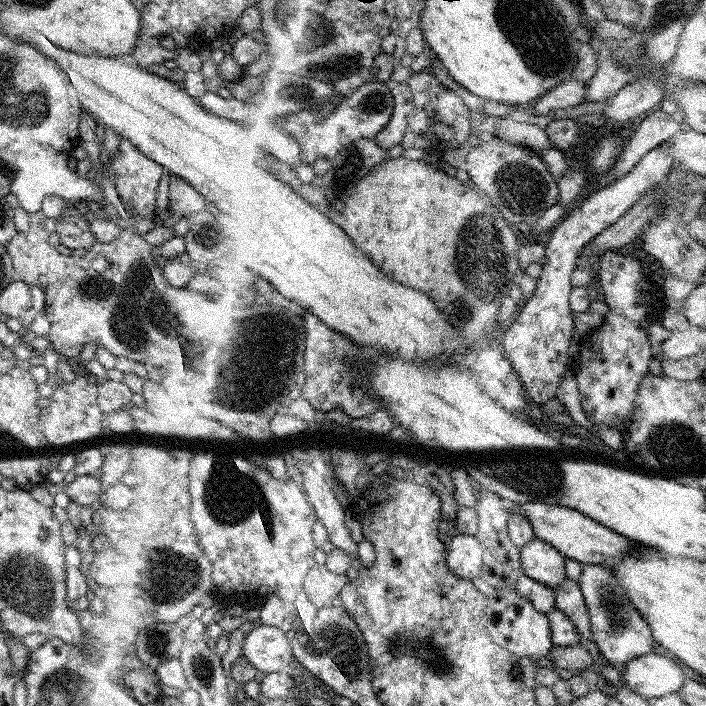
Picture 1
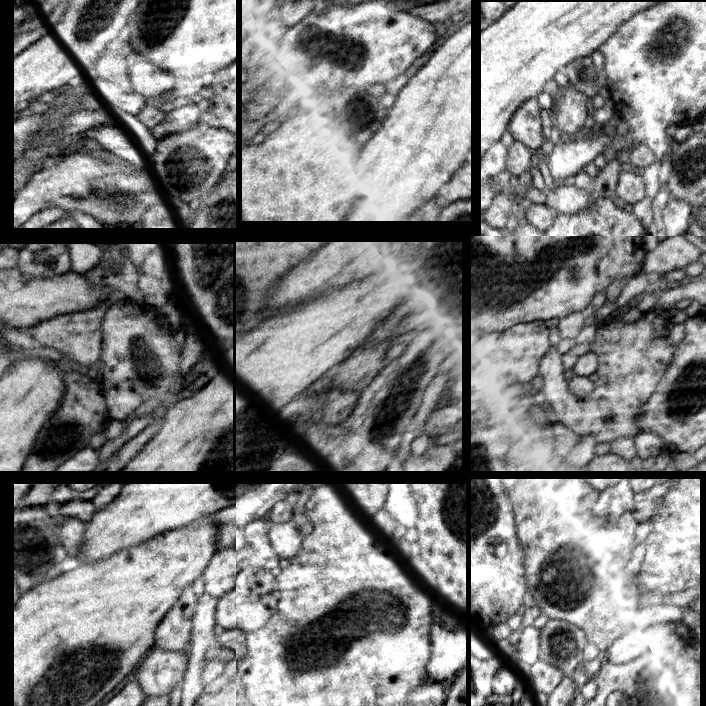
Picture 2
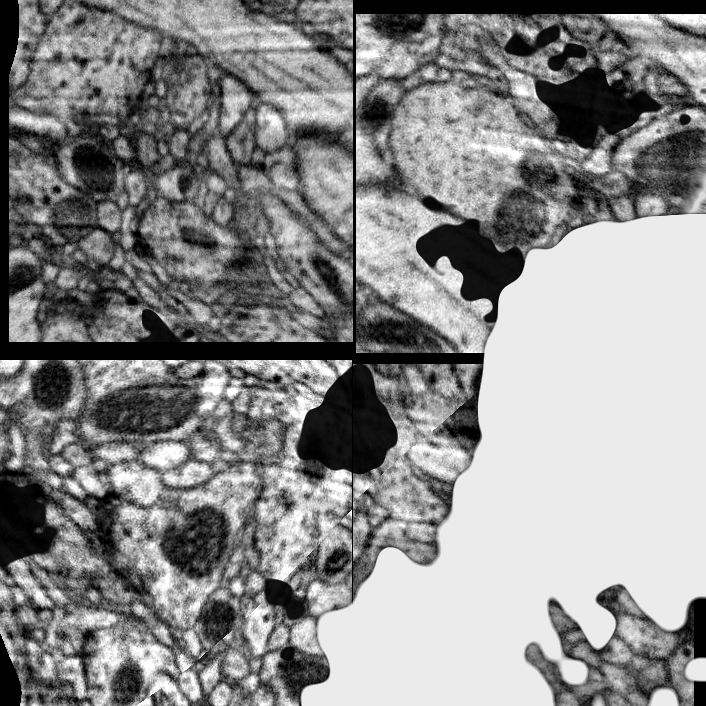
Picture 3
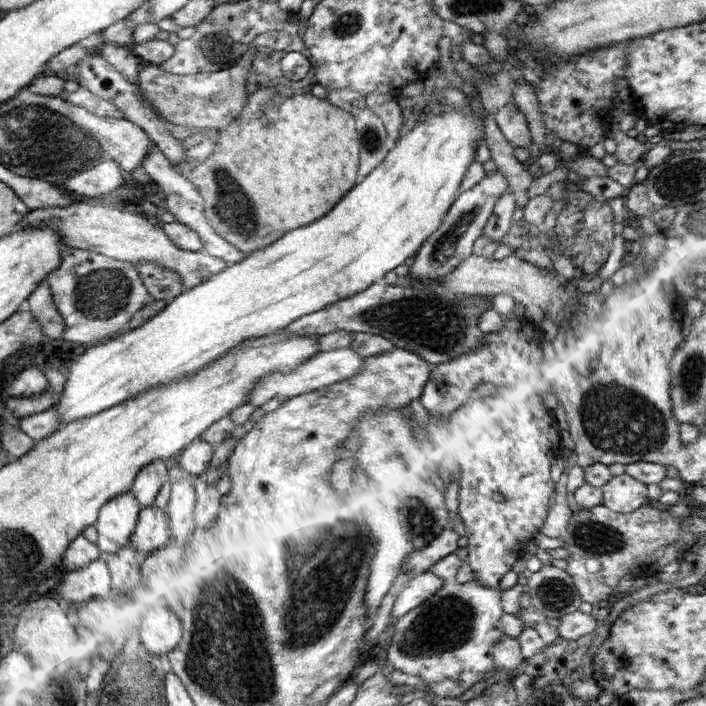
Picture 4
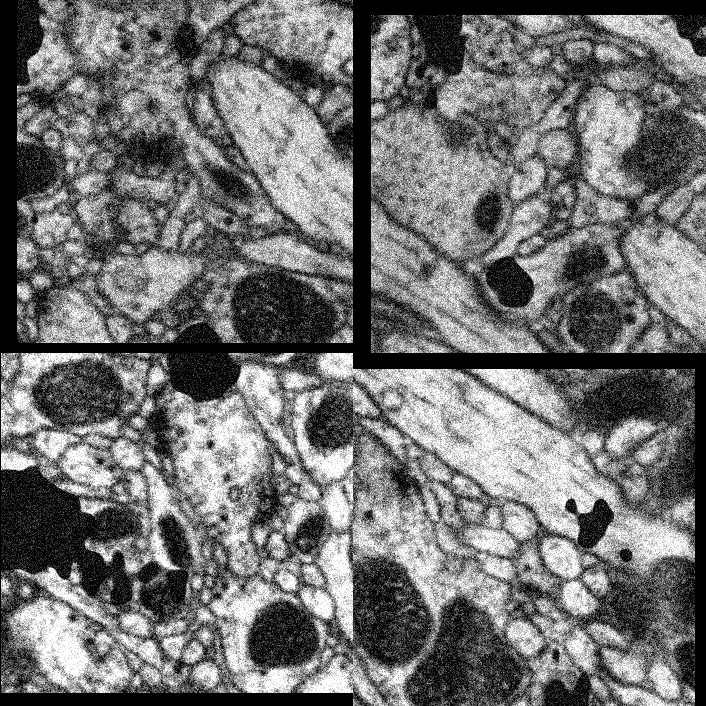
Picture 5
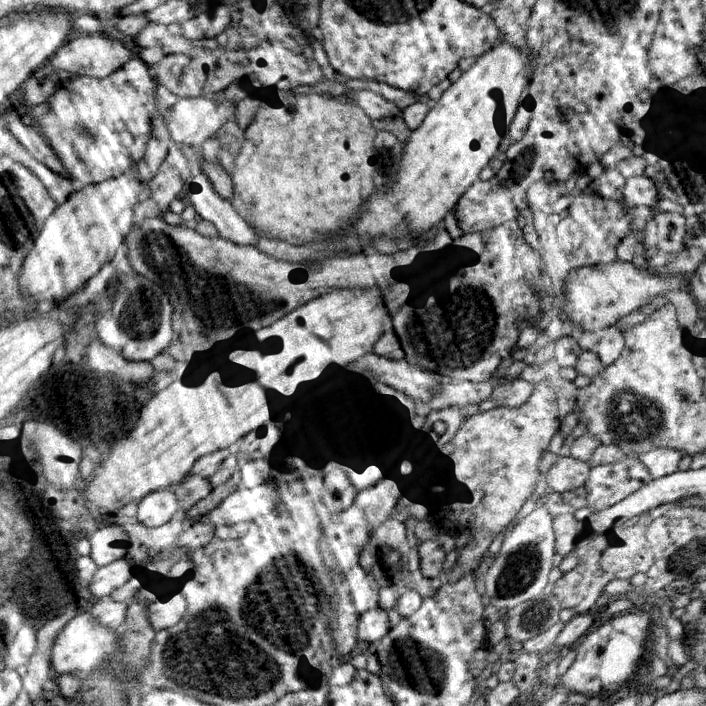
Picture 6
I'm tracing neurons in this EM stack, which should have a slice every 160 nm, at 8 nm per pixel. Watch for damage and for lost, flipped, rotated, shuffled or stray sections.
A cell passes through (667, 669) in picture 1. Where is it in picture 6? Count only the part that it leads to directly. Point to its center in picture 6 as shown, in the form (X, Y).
(112, 576)

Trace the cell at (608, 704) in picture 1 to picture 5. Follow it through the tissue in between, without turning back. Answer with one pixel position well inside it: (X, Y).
(522, 635)

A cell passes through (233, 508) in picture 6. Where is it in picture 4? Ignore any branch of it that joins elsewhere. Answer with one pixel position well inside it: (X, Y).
(153, 528)

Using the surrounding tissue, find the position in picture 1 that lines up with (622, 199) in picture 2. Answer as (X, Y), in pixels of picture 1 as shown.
(77, 246)

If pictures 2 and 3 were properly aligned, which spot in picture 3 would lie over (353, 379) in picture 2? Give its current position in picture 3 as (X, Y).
(387, 332)

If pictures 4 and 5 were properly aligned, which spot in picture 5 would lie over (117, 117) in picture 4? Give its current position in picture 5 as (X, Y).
(583, 125)

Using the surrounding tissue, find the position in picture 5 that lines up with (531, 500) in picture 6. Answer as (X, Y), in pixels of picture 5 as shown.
(174, 479)

